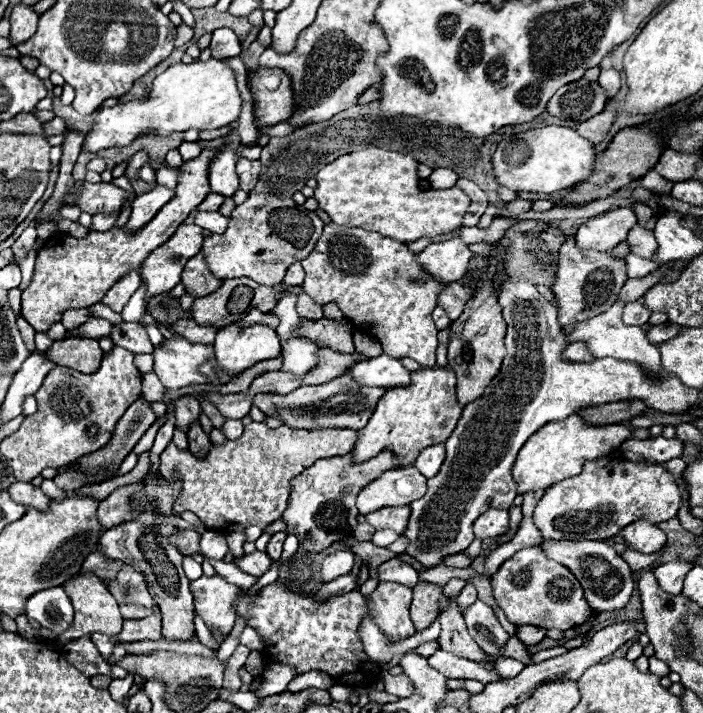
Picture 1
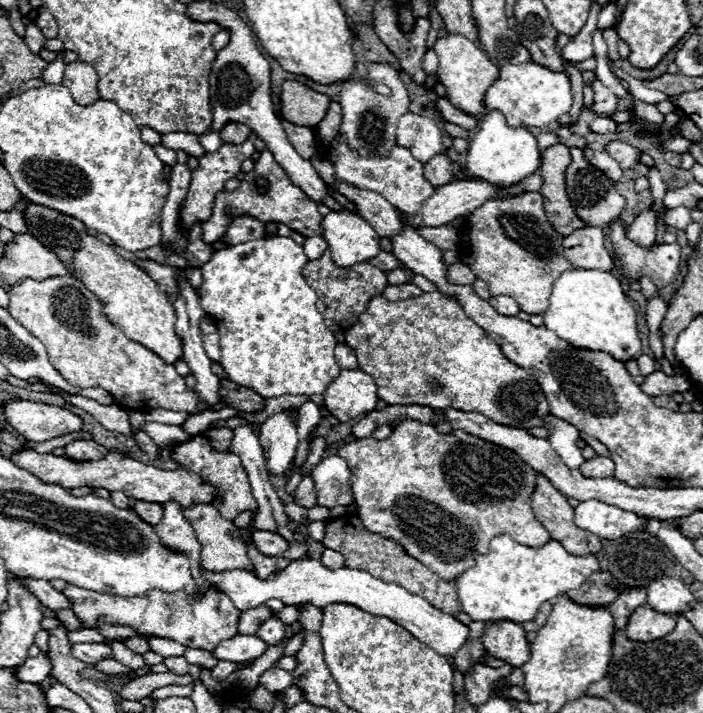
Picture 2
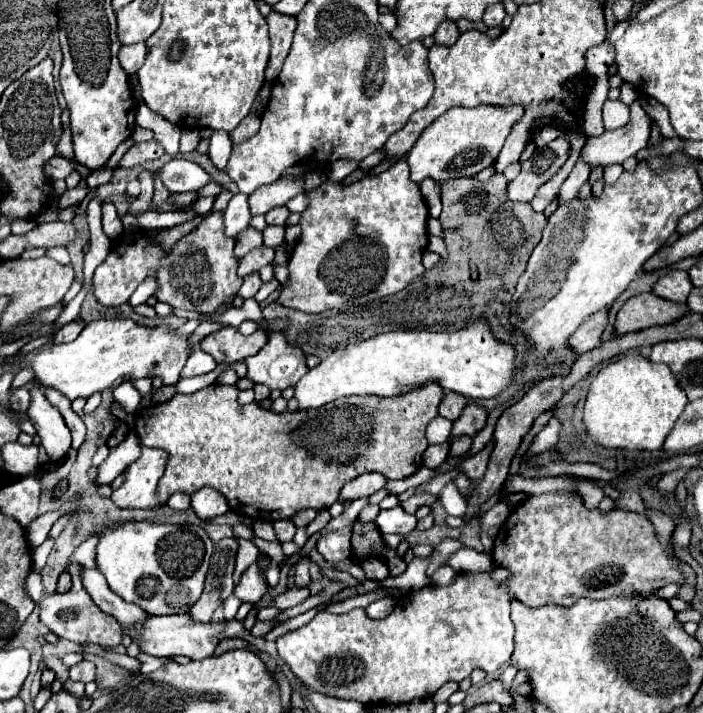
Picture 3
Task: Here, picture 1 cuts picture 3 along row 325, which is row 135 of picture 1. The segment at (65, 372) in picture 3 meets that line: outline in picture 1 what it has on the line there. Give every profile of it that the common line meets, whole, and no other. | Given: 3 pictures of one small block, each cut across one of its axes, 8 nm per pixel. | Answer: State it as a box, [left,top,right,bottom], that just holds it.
[84,58,244,152]

